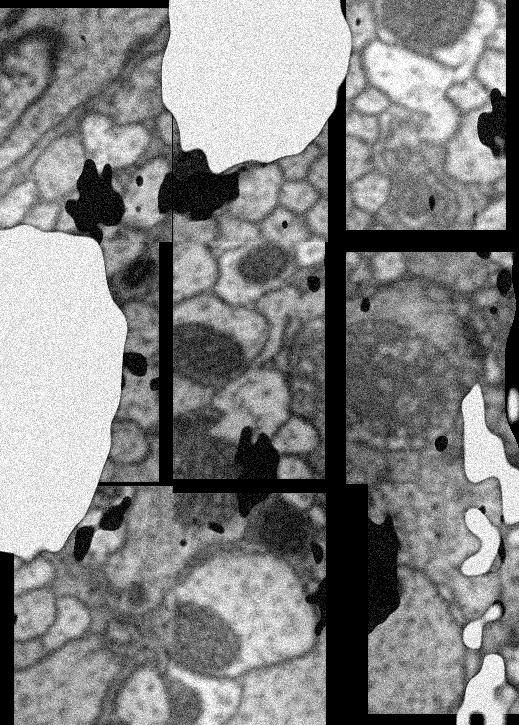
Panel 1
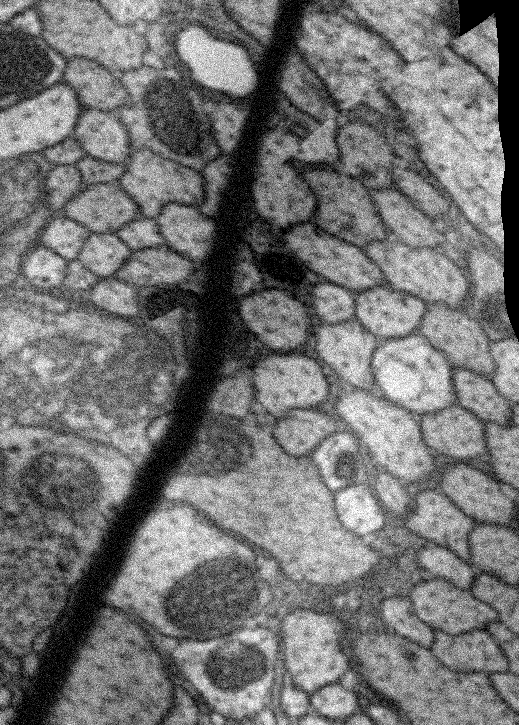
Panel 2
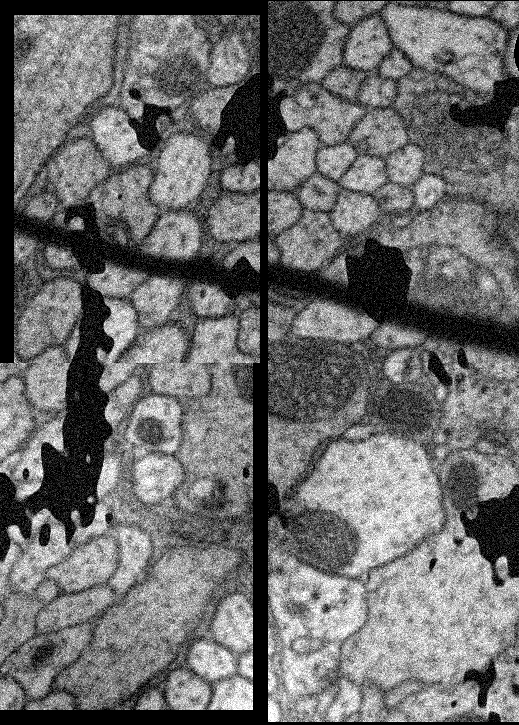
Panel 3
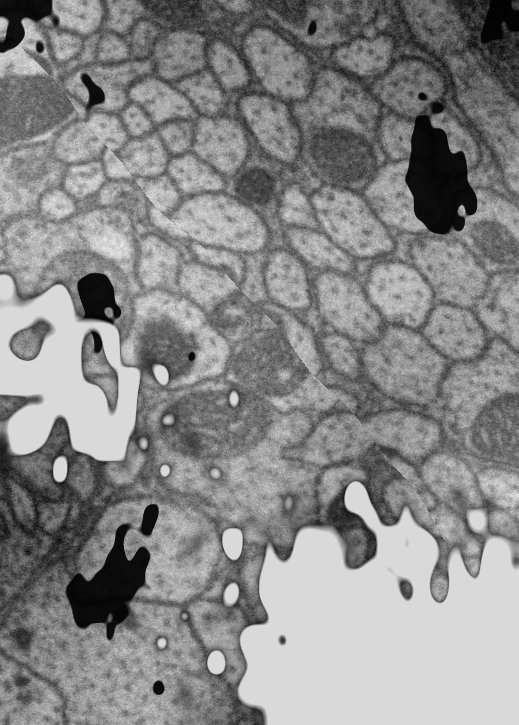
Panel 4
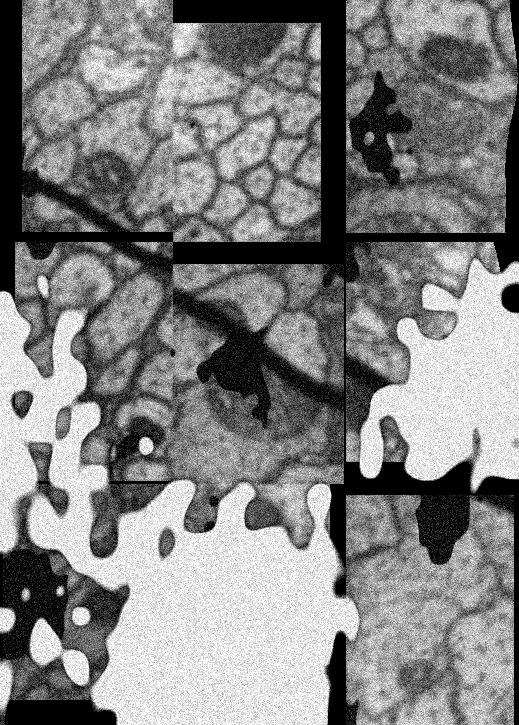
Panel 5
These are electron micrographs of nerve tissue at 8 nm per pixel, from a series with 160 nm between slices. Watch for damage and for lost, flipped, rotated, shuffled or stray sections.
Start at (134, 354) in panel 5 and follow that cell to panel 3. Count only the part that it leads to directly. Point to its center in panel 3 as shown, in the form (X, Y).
(114, 407)

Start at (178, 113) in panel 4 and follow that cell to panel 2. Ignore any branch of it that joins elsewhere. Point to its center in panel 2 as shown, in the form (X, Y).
(192, 236)

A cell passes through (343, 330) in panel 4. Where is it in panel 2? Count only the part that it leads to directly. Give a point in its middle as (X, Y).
(393, 436)

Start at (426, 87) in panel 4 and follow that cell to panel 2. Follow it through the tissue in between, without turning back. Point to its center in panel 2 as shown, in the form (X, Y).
(364, 155)

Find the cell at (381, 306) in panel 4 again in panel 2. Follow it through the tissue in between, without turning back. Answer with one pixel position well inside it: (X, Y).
(409, 372)

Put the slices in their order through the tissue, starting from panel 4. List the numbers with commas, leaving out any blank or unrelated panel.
4, 5, 3, 1, 2

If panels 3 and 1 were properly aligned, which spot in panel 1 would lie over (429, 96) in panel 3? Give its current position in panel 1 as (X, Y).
(409, 135)

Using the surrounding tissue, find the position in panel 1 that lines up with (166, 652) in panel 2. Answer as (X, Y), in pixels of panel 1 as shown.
(237, 691)

